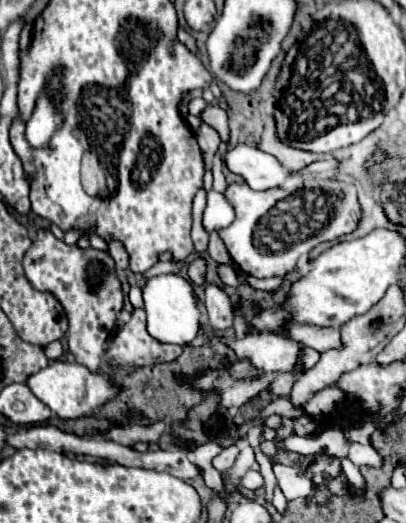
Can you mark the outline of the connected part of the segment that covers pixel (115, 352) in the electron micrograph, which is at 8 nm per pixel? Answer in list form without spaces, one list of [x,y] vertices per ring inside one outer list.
[[[135,309],[131,319],[119,329],[111,347],[105,351],[109,365],[123,367],[123,365],[159,365],[175,361],[181,355],[181,345],[161,343],[147,331],[145,311]]]

